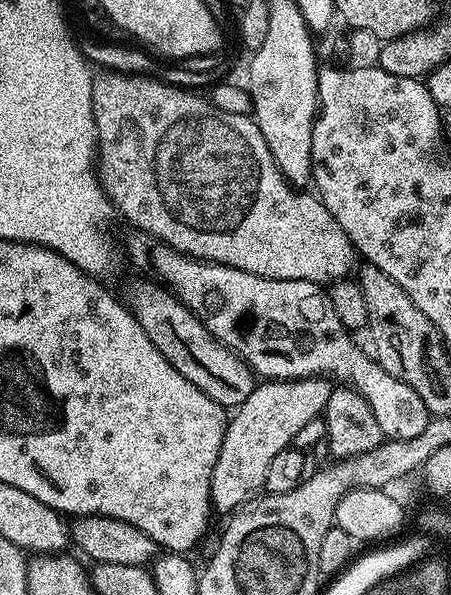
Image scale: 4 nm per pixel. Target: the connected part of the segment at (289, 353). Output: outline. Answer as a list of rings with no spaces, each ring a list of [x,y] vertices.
[[[132,228],[129,233],[125,239],[125,251],[134,265],[142,269],[145,275],[152,275],[158,282],[164,283],[176,293],[177,298],[196,317],[201,318],[207,331],[211,331],[211,335],[224,343],[228,349],[238,353],[258,378],[271,381],[298,381],[304,377],[332,379],[342,386],[352,386],[358,393],[363,394],[371,411],[375,411],[375,419],[388,440],[415,439],[415,435],[423,435],[423,431],[427,431],[431,414],[423,399],[419,399],[419,395],[415,395],[415,391],[411,391],[407,383],[395,379],[395,375],[388,373],[370,354],[368,357],[349,338],[352,337],[350,330],[340,321],[328,292],[318,282],[267,279],[251,275],[235,267],[217,265],[214,261],[197,261],[194,257],[186,257],[143,229]]]

